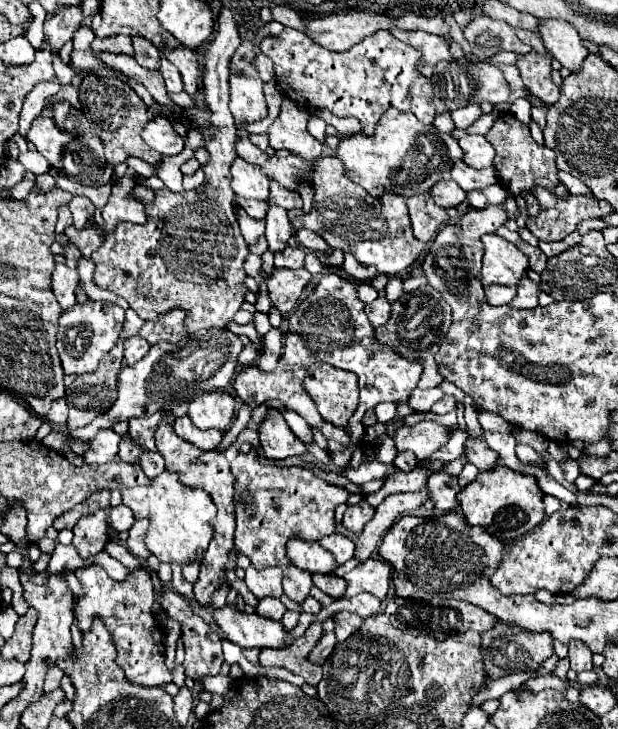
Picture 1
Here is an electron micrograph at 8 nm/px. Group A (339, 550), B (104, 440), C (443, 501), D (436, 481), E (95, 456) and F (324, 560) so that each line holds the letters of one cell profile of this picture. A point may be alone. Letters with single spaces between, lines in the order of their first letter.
A
B E
C D
F

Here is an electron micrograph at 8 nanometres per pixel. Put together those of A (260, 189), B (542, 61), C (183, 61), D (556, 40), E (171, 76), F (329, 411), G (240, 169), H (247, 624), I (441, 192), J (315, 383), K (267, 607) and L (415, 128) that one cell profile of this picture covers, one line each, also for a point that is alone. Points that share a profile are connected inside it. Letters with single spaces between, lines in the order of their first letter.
A G
B
C
D
E
F J
H
I
K
L

